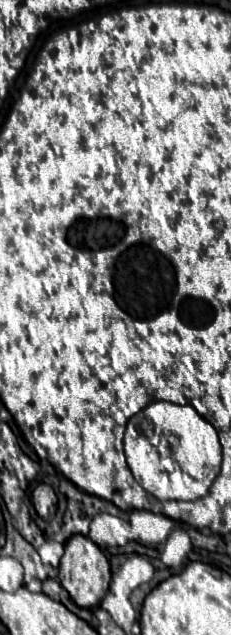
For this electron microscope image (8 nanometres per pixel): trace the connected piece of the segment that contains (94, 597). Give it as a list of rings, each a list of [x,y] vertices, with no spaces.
[[[73,536],[65,542],[65,554],[59,564],[59,582],[69,592],[73,602],[81,608],[99,606],[103,596],[109,590],[111,582],[111,568],[105,552],[87,536]]]

